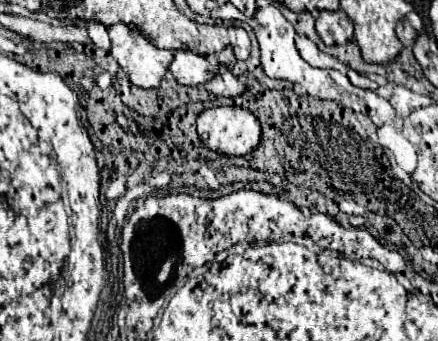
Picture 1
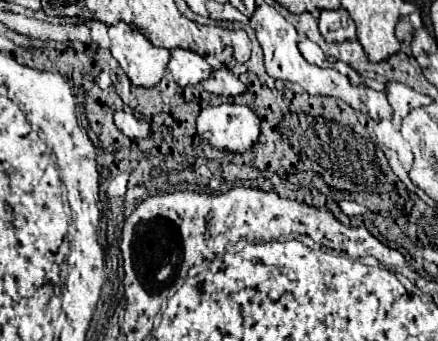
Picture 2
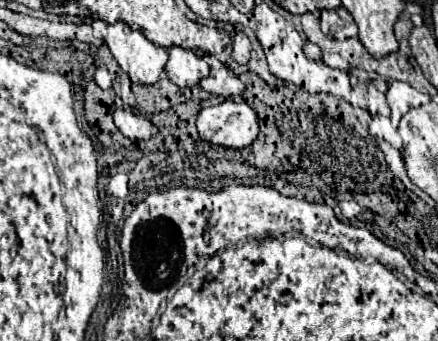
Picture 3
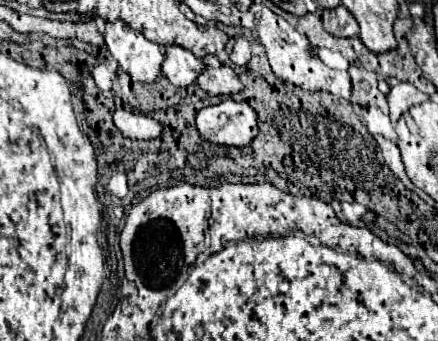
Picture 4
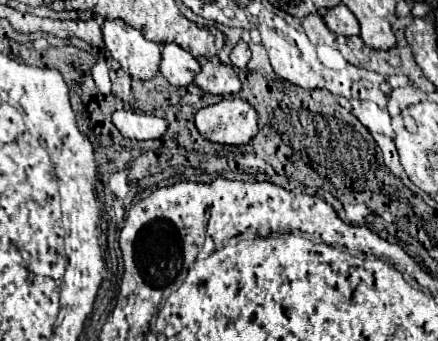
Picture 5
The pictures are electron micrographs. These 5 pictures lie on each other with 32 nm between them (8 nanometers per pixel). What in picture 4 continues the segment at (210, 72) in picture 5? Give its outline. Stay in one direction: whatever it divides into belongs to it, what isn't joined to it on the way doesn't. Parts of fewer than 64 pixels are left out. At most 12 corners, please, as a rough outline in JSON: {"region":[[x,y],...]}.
{"region":[[206,64],[196,84],[212,96],[234,96],[242,82],[230,66]]}

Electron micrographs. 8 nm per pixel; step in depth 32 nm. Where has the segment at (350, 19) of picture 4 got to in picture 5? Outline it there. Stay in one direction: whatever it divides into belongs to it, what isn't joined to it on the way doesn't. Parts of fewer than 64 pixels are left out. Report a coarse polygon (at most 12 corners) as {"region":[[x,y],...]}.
{"region":[[344,4],[328,8],[326,26],[342,36],[360,34],[356,16]]}

